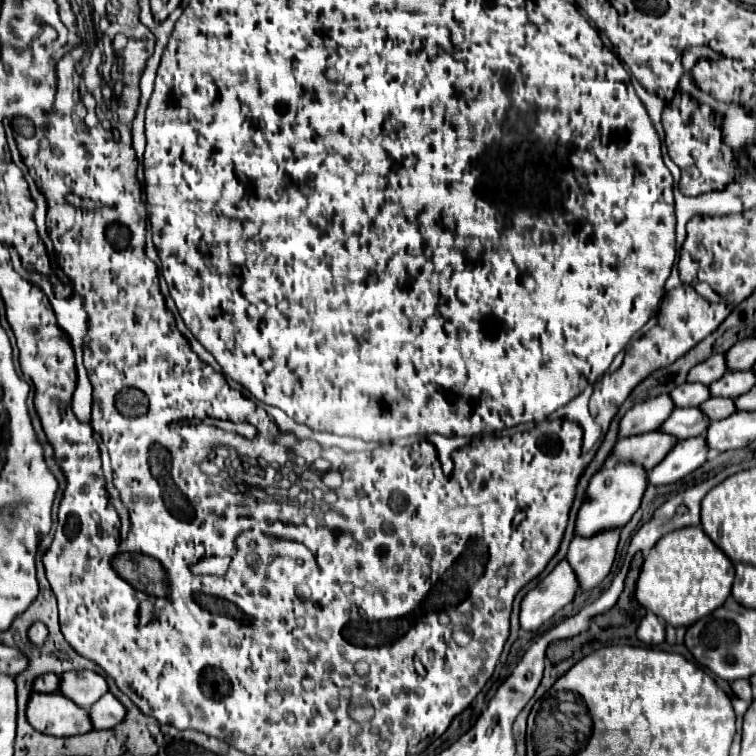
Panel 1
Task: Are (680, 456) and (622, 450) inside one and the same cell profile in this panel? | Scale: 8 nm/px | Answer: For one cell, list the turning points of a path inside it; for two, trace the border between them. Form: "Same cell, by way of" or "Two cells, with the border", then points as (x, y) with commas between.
Two cells, with the border (647, 471), (653, 470), (662, 462), (668, 455), (668, 452), (675, 448), (679, 441)

